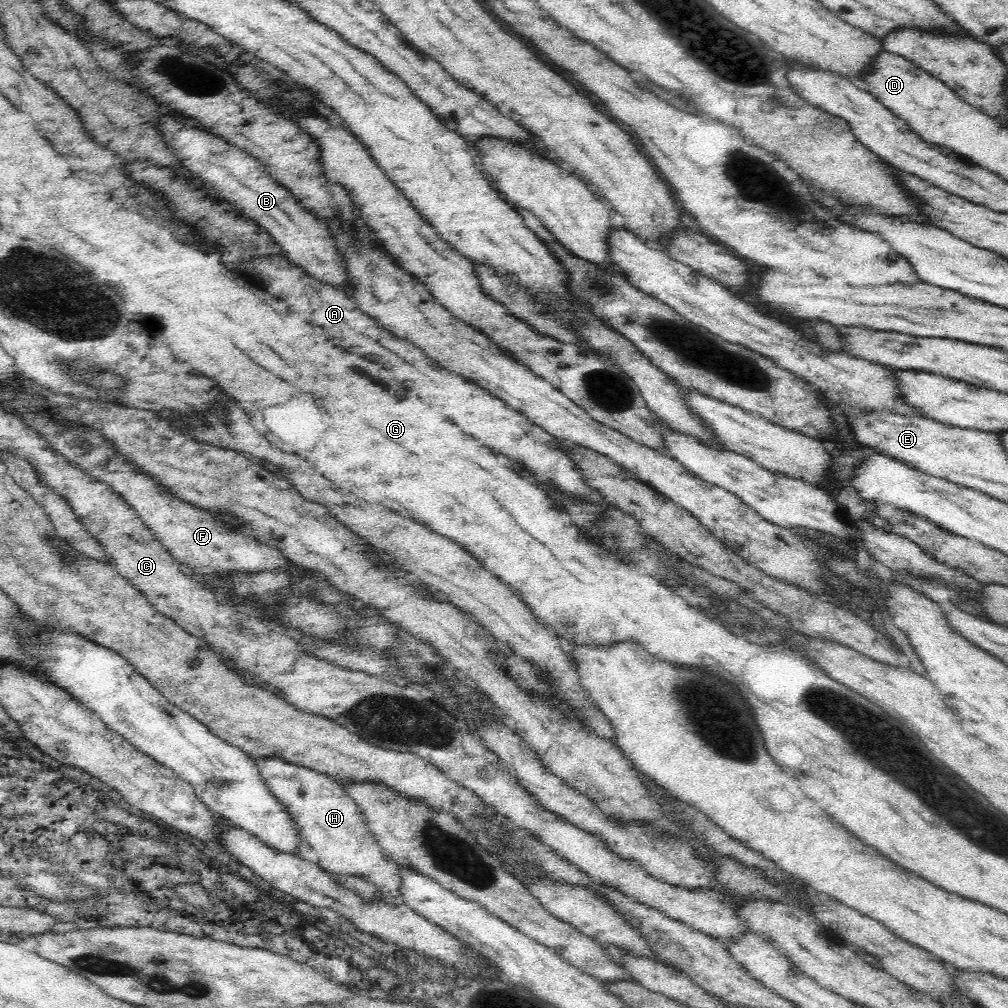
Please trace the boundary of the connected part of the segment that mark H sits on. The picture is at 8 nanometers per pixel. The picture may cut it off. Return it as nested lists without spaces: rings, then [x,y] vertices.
[[[279,756],[252,759],[270,796],[282,805],[298,834],[316,851],[320,868],[332,874],[366,877],[386,895],[390,893],[399,898],[397,864],[383,858],[381,848],[368,832],[354,801],[336,780],[311,768],[292,764]]]

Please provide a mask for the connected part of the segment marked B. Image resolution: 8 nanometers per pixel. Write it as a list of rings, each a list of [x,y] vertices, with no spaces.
[[[171,116],[160,118],[158,131],[169,149],[176,152],[180,164],[256,222],[262,231],[272,237],[291,264],[303,269],[304,273],[322,284],[342,288],[352,296],[348,291],[348,263],[344,253],[336,247],[336,239],[332,237],[330,227],[302,207],[283,184],[266,172],[256,157],[248,155],[220,136],[186,128],[184,123],[176,122]]]

